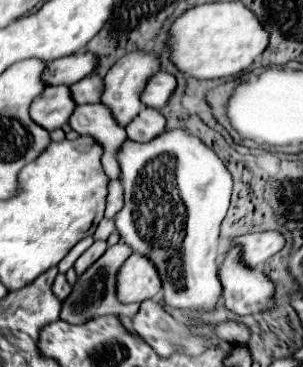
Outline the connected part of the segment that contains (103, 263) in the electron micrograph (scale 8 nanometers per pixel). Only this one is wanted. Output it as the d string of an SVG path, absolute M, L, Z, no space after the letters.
M124 241L108 247L106 253L78 277L76 285L72 287L72 293L62 303L60 319L70 323L70 325L82 325L82 323L86 323L86 321L90 321L94 317L100 317L100 315L132 317L136 313L138 305L134 305L134 303L122 305L122 301L118 301L118 295L116 295L116 275L118 275L118 269L120 269L120 265L126 263L126 257L130 257L132 253L134 251Z

